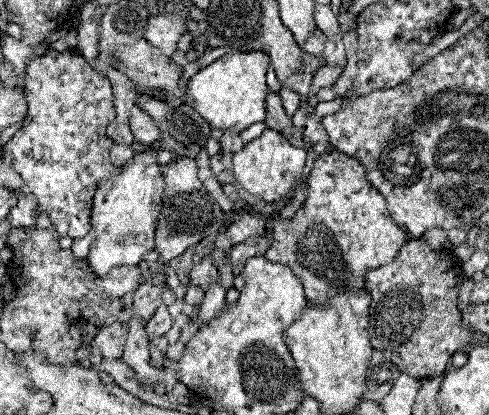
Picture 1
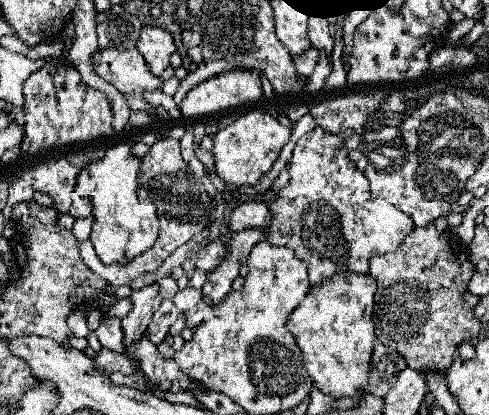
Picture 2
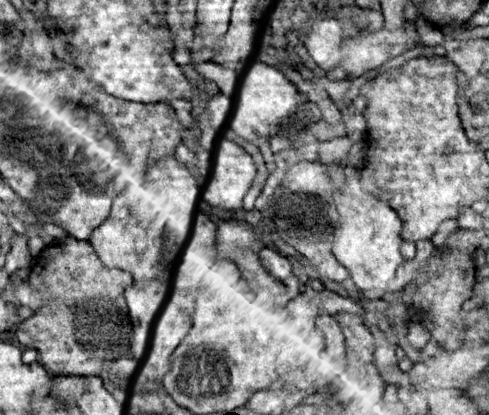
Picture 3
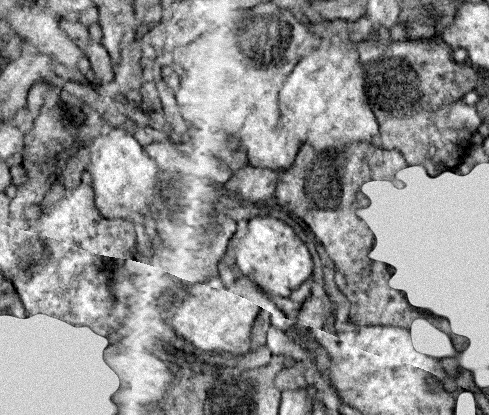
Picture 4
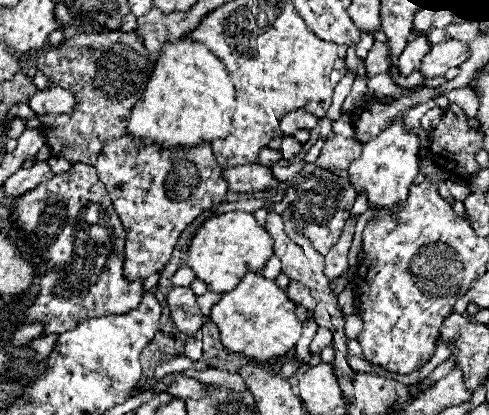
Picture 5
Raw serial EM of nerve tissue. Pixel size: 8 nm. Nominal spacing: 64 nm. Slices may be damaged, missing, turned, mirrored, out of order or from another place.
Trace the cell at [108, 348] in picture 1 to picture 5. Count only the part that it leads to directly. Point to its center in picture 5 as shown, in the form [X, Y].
[410, 60]

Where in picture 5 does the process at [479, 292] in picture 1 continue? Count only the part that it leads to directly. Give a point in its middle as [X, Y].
[56, 100]

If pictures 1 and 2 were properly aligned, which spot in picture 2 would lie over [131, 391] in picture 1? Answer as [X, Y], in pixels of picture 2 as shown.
[138, 383]

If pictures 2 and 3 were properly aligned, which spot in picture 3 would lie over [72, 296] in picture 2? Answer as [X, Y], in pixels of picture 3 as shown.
[419, 314]

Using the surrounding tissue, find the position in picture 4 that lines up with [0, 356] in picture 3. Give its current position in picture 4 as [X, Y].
[488, 52]

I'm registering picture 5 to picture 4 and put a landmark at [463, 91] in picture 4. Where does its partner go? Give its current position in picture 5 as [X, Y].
[48, 74]

